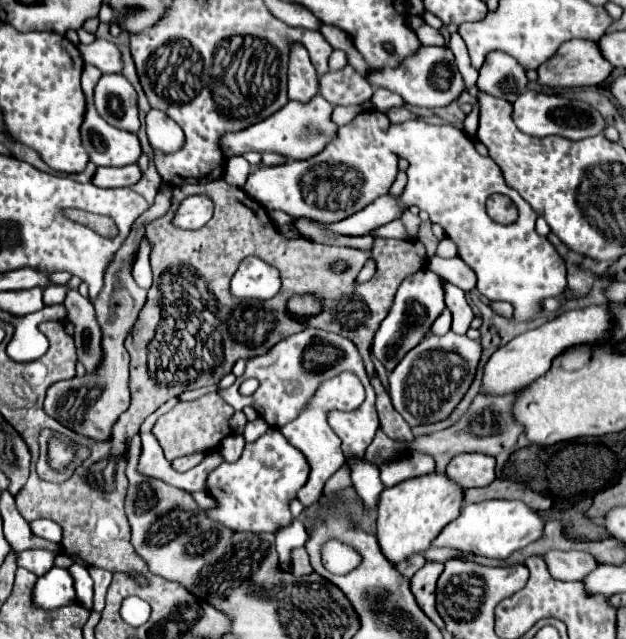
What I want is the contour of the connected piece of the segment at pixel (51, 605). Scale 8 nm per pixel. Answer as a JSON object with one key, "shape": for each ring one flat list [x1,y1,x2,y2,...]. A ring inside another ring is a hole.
{"shape":[[51,568,47,574,37,578,31,602,43,610,57,610,65,604,73,604,75,588,71,574,65,568]]}

